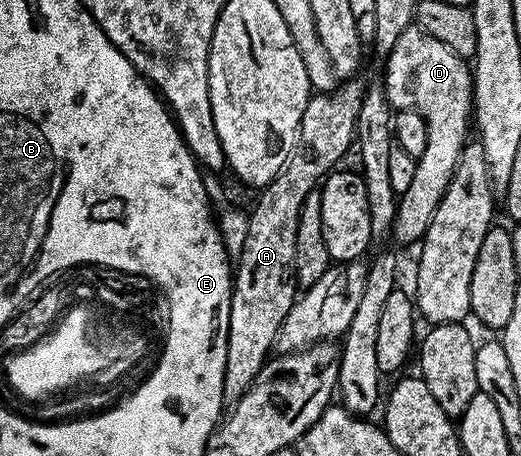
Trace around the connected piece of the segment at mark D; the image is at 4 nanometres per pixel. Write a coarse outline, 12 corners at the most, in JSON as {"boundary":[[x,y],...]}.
{"boundary":[[410,26],[383,87],[427,122],[392,235],[416,245],[449,188],[475,112],[466,57]]}

